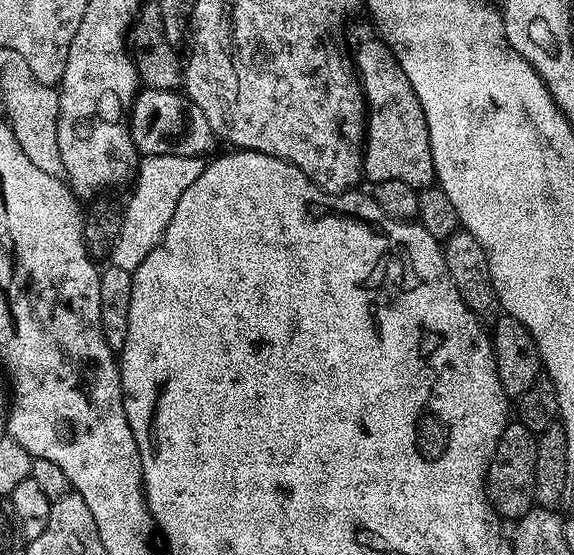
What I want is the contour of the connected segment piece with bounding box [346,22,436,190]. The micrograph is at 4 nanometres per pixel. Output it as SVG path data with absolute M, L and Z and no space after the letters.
M371 23L356 24L353 28L351 25L346 43L360 77L366 105L363 179L372 184L397 180L417 190L431 185L436 171L430 154L430 130L426 126L426 114L422 114L422 102L418 102L418 94L410 86L410 78L406 78L388 43L380 39Z

